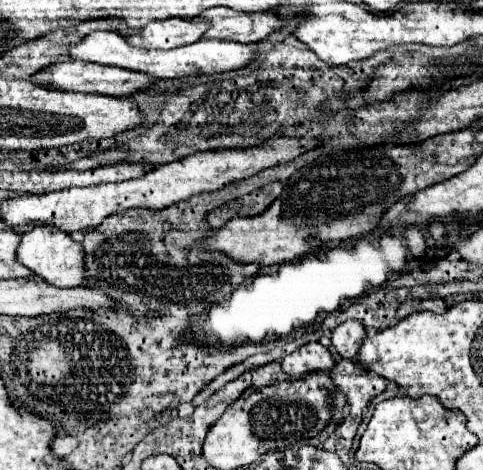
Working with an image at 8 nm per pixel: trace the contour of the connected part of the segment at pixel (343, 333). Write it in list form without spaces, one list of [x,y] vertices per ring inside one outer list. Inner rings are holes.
[[[346,321],[332,331],[332,345],[344,359],[354,359],[366,339],[366,329],[360,321]]]

